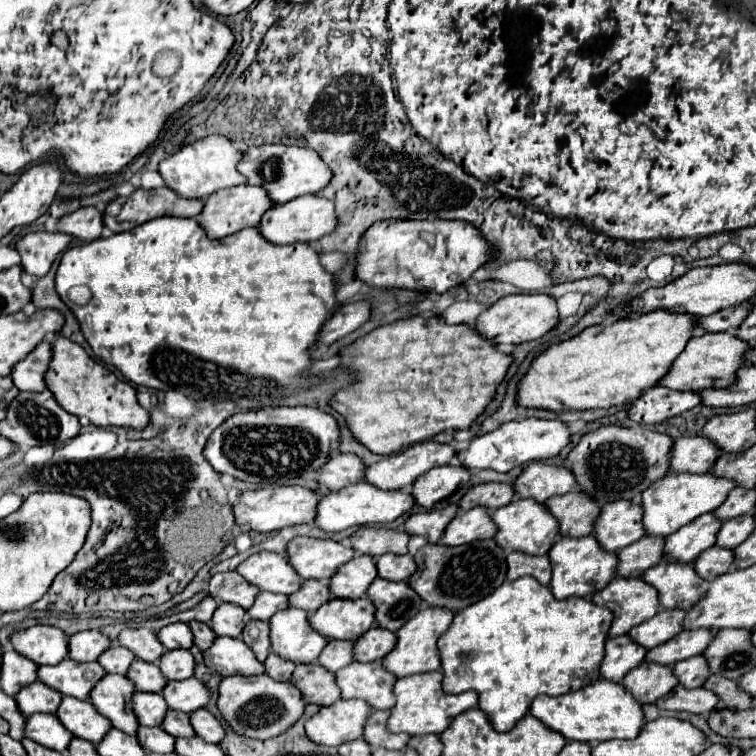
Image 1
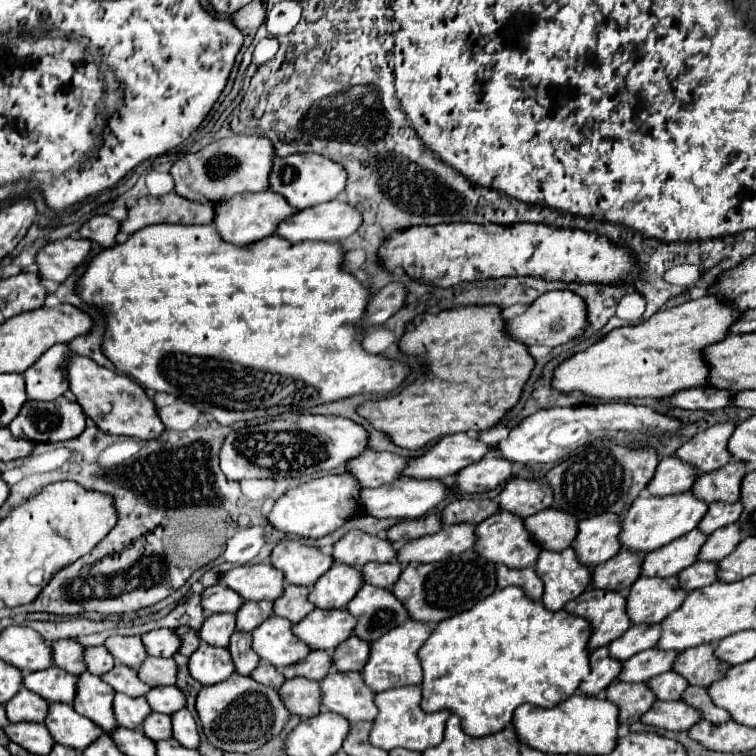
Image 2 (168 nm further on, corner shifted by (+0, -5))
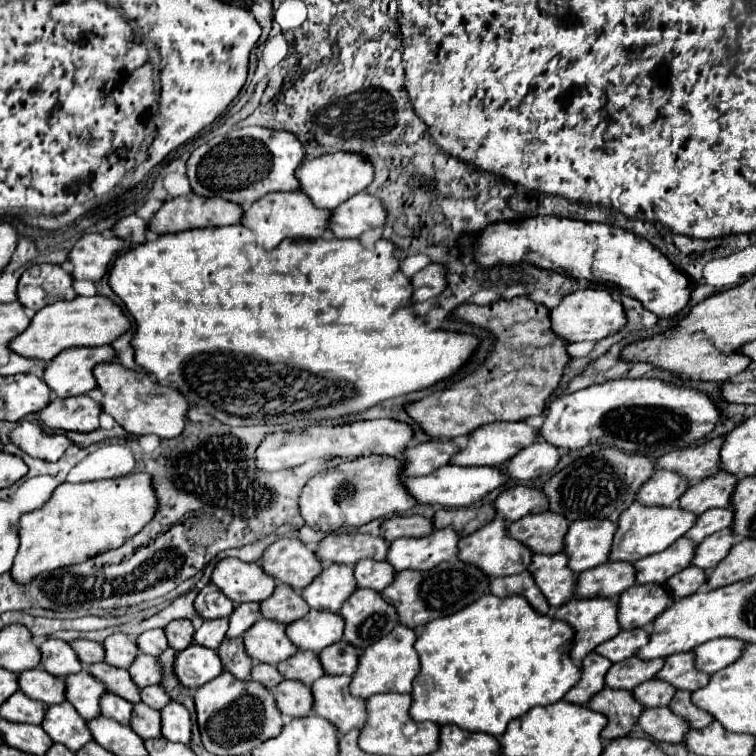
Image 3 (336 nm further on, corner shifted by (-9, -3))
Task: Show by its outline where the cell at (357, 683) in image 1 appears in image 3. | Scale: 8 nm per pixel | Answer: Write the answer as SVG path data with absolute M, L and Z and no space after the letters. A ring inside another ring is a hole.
M322 675L310 687L314 697L312 711L334 723L334 727L342 735L350 729L360 729L362 723L366 723L364 699L352 699L348 685L350 677Z

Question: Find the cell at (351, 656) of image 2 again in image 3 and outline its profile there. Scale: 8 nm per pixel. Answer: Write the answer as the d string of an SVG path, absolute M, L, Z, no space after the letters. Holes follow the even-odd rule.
M336 641L332 645L328 645L326 649L322 649L318 653L318 659L320 659L320 665L324 669L326 675L354 675L354 667L358 665L358 649L350 647L350 643L346 641Z

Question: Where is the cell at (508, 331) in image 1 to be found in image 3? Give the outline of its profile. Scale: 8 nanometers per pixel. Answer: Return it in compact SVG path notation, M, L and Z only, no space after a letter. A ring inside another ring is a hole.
M590 287L584 291L574 291L566 295L558 307L552 309L552 331L566 337L568 343L598 341L602 337L618 333L626 323L628 319L626 319L624 305L616 301L608 289Z

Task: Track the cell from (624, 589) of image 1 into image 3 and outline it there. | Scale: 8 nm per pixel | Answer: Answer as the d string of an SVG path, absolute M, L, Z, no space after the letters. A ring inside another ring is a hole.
M604 597L566 601L554 611L554 619L566 621L574 629L574 645L570 659L582 661L594 647L620 633L616 619L616 603Z

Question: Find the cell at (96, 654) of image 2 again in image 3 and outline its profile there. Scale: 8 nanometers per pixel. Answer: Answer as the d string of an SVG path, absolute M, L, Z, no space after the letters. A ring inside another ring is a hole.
M76 639L76 641L70 641L70 647L76 651L76 655L78 655L78 659L82 661L82 665L90 665L90 663L104 661L102 645L100 645L100 643L96 643L96 641Z

